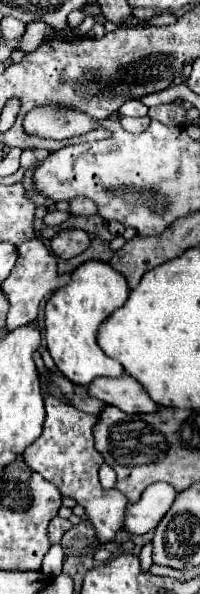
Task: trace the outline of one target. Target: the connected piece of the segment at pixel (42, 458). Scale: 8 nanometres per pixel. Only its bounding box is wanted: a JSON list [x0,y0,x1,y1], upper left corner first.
[25,395,127,543]

